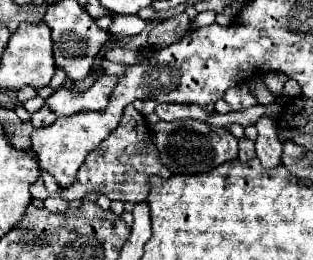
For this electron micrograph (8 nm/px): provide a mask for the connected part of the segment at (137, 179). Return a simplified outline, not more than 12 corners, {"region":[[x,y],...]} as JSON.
{"region":[[145,117],[125,119],[87,155],[61,199],[143,203],[159,161]]}

